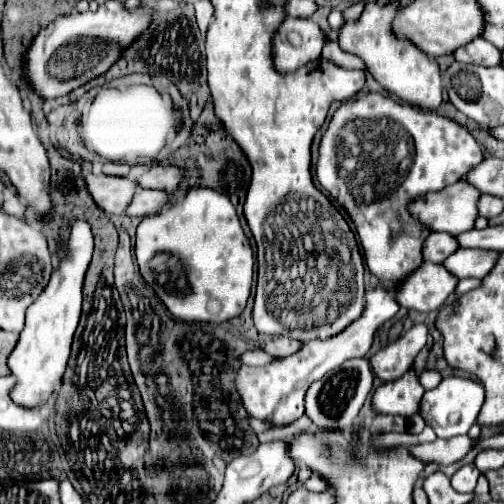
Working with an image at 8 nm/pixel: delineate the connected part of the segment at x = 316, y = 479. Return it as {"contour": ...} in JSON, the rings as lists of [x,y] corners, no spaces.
{"contour":[[[314,473],[312,477],[306,480],[304,486],[308,487],[308,490],[314,492],[322,492],[326,491],[326,489],[330,489],[330,483],[328,483],[326,479],[322,479],[320,473]]]}

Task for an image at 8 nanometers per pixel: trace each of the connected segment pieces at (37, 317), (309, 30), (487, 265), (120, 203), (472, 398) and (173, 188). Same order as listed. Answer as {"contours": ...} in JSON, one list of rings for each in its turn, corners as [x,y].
{"contours":[[[[86,219],[74,221],[68,237],[68,255],[60,261],[58,269],[52,271],[48,285],[26,311],[26,325],[20,333],[18,345],[8,357],[8,367],[12,375],[18,379],[16,387],[12,389],[12,399],[22,407],[38,407],[40,403],[46,403],[54,391],[56,381],[62,377],[66,369],[74,333],[80,321],[82,285],[92,259],[92,251],[94,235],[90,223]]],[[[288,17],[274,37],[274,63],[280,73],[296,71],[300,65],[320,59],[328,37],[310,19]]],[[[458,249],[444,261],[444,267],[454,275],[458,275],[458,279],[464,277],[482,279],[484,275],[488,275],[488,271],[492,271],[498,257],[500,257],[498,251],[490,253],[488,249]]],[[[88,175],[86,185],[96,205],[102,207],[108,215],[122,215],[136,195],[138,185],[128,177],[110,177],[110,175]]],[[[446,377],[436,389],[430,389],[422,397],[420,415],[424,417],[426,425],[434,429],[440,439],[452,439],[458,435],[466,435],[470,427],[476,423],[476,417],[484,403],[484,387],[478,381],[464,379],[464,377]]],[[[154,165],[150,167],[150,171],[146,171],[144,177],[138,179],[140,187],[148,187],[148,189],[162,189],[168,193],[176,193],[182,179],[184,179],[186,169],[176,167],[176,165]]]]}

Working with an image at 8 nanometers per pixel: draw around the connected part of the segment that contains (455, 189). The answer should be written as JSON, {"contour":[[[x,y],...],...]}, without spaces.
{"contour":[[[458,181],[442,191],[426,193],[418,197],[410,213],[428,225],[432,231],[446,231],[450,235],[460,235],[474,229],[478,219],[476,201],[482,191],[468,181]]]}

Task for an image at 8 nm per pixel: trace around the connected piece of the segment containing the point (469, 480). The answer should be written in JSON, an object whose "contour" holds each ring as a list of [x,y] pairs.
{"contour":[[[465,465],[452,476],[452,487],[460,493],[470,493],[474,491],[479,475],[476,465]]]}

